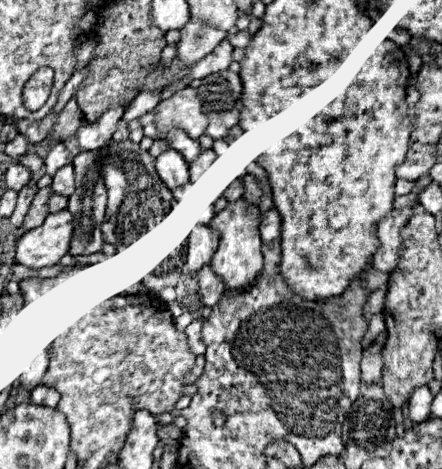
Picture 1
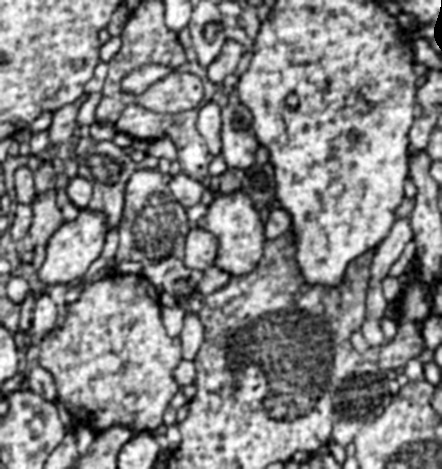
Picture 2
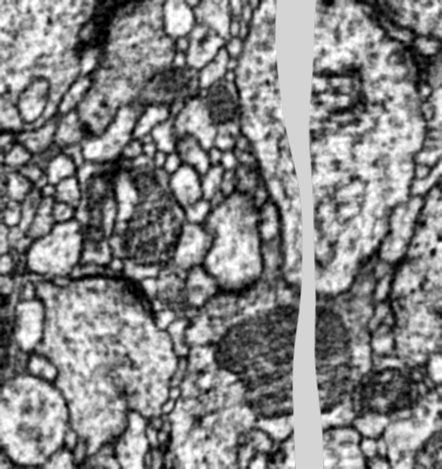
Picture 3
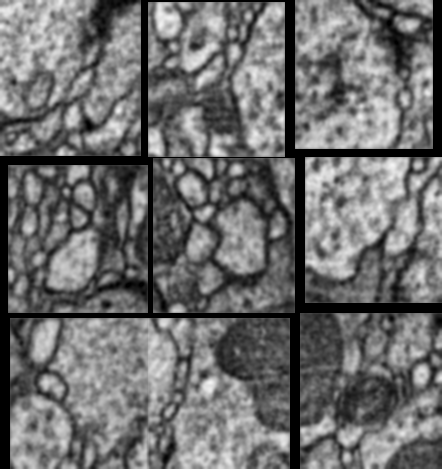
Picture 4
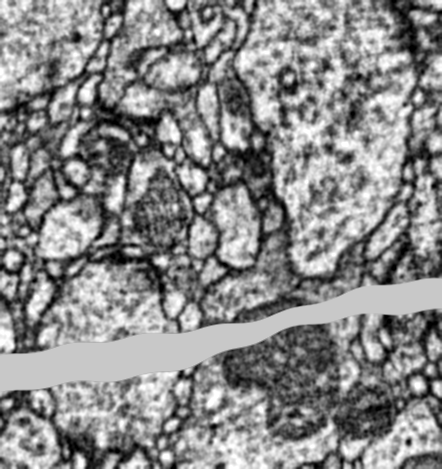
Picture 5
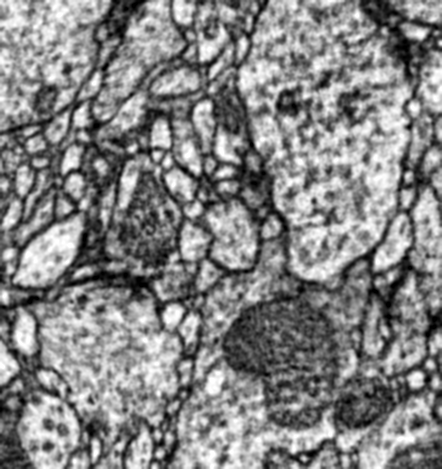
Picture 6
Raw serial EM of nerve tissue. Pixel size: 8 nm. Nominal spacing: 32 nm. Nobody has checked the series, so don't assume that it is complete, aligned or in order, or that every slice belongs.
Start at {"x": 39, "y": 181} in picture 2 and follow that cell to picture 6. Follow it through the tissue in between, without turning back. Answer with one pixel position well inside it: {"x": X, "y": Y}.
{"x": 44, "y": 181}

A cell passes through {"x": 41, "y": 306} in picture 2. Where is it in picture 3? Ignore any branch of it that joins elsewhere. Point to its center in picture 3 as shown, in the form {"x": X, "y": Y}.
{"x": 29, "y": 325}

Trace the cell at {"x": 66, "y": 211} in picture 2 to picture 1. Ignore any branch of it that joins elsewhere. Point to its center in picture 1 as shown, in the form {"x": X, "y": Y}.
{"x": 57, "y": 204}

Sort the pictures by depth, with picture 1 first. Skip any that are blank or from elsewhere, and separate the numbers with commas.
1, 3, 4, 6, 5, 2

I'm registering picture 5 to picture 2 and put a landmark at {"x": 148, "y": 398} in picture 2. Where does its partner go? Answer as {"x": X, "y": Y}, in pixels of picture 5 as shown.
{"x": 142, "y": 420}

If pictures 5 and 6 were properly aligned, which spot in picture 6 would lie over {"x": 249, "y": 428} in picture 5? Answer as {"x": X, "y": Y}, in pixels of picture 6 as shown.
{"x": 250, "y": 414}

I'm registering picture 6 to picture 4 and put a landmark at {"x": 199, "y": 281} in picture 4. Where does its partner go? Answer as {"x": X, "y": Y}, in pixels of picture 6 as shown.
{"x": 195, "y": 278}

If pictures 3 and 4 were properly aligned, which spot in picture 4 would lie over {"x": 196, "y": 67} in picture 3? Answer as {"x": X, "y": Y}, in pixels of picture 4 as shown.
{"x": 187, "y": 72}

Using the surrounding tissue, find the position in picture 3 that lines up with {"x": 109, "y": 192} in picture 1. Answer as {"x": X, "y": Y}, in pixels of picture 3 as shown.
{"x": 119, "y": 207}

